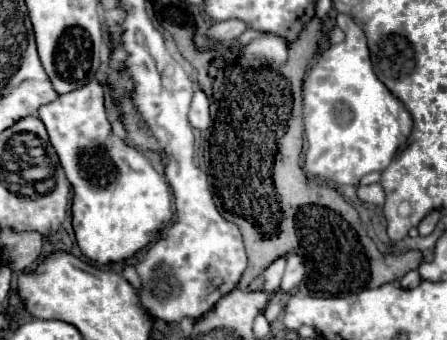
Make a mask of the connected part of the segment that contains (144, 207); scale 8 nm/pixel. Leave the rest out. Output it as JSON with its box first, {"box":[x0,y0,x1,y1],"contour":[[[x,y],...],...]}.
{"box":[38,81,174,265],"contour":[[[98,81],[42,105],[38,119],[42,119],[74,187],[72,225],[84,257],[98,265],[126,261],[170,225],[174,217],[170,187],[152,167],[150,159],[124,139],[112,135],[104,113],[104,87]]]}

